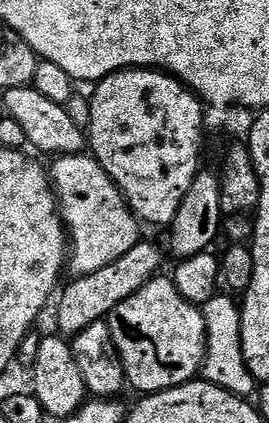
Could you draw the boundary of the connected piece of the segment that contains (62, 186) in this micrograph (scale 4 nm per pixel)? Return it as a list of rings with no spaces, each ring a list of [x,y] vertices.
[[[73,152],[57,159],[57,162],[50,166],[50,181],[54,187],[67,237],[70,239],[70,270],[72,266],[74,272],[72,274],[76,276],[92,274],[106,268],[126,252],[130,252],[130,248],[134,248],[136,243],[141,241],[142,226],[136,215],[132,213],[132,209],[128,207],[128,203],[124,201],[119,188],[112,183],[110,175],[100,167],[95,158],[91,156],[83,158],[80,152]]]

